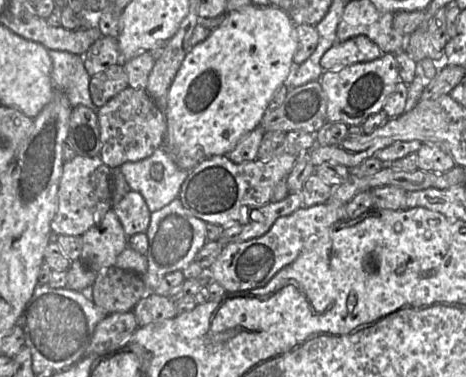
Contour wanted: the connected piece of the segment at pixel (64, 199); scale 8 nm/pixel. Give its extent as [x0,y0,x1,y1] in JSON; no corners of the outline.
[51,155,113,236]

